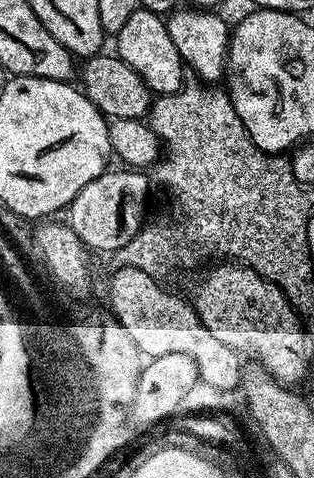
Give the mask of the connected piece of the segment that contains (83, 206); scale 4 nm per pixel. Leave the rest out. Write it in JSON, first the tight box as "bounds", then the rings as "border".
{"bounds":[68,167,151,255],"border":[[[117,167],[101,173],[84,187],[68,206],[68,224],[87,250],[113,255],[124,247],[148,221],[146,200],[150,197],[151,178],[133,168]]]}

